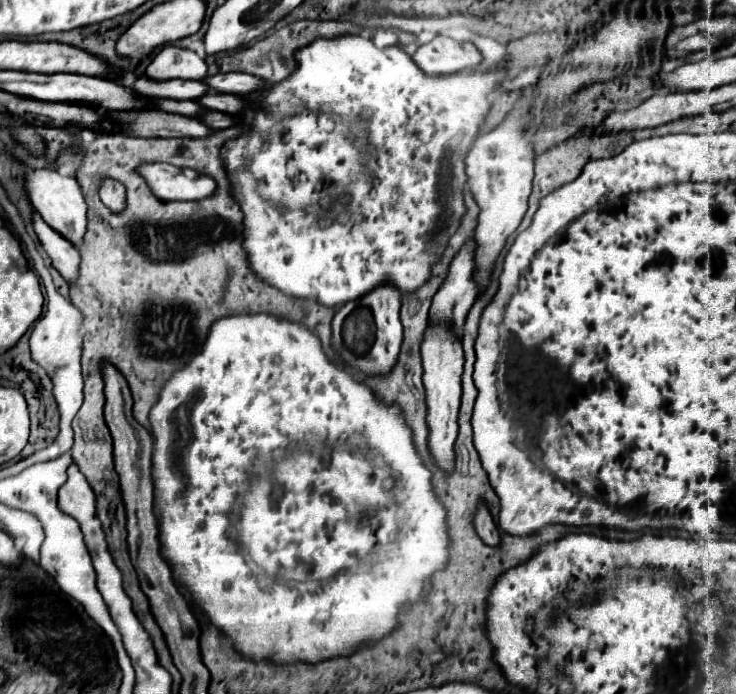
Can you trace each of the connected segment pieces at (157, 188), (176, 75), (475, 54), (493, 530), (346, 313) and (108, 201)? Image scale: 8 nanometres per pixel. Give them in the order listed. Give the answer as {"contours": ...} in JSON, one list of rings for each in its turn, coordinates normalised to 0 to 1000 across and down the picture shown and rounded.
{"contours":[[[[197,235],[186,246],[208,281],[221,290],[268,290],[292,275],[292,261],[262,244],[243,244],[230,235]]],[[[224,65],[200,94],[200,111],[205,114],[276,114],[281,108],[281,91],[260,71],[240,65]]],[[[594,50],[564,73],[561,88],[580,108],[607,108],[648,99],[656,91],[656,79],[640,59],[618,59],[613,53]]],[[[651,725],[648,739],[645,739],[645,762],[651,768],[651,774],[662,782],[662,785],[675,785],[678,782],[678,762],[667,748],[667,739],[662,736],[659,725]]],[[[512,414],[510,419],[499,422],[493,431],[469,437],[463,445],[455,448],[450,465],[450,500],[452,506],[469,520],[469,526],[510,543],[526,540],[531,529],[537,529],[537,517],[545,506],[548,491],[548,471],[542,463],[542,442],[545,425],[537,414]]],[[[140,258],[137,261],[135,284],[156,307],[170,298],[170,269],[156,258]]]]}

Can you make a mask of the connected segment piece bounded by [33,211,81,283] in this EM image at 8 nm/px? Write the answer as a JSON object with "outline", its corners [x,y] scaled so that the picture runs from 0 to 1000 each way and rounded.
{"outline":[[[45,304],[45,330],[56,347],[56,353],[61,356],[64,367],[72,376],[72,385],[94,405],[99,408],[105,402],[105,388],[107,388],[107,362],[99,350],[91,350],[91,344],[86,344],[77,333],[69,333],[69,327],[64,327],[64,321],[58,321],[58,316],[53,316],[53,307]]]}

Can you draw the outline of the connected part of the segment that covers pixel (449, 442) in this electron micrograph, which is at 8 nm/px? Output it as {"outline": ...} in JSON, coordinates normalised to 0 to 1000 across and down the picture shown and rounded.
{"outline":[[[583,468],[577,477],[577,488],[572,494],[575,514],[575,555],[580,569],[580,615],[583,615],[583,650],[594,667],[594,673],[613,684],[618,676],[618,633],[621,633],[621,595],[626,584],[626,537],[629,537],[629,500],[624,488],[607,471]]]}

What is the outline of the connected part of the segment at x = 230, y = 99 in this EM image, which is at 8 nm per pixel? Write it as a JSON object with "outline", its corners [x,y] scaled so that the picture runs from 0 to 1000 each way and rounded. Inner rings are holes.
{"outline":[[[281,134],[276,137],[276,143],[268,143],[270,148],[276,148],[279,157],[289,157],[289,160],[303,160],[303,163],[322,163],[330,154],[336,154],[322,137],[311,137],[311,134]]]}

